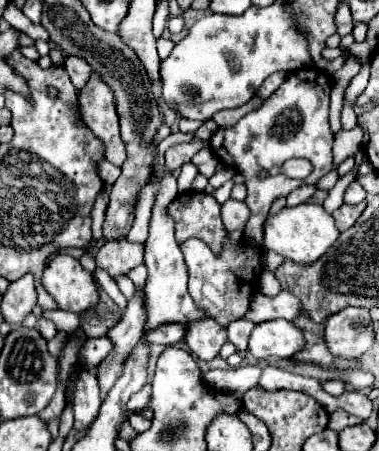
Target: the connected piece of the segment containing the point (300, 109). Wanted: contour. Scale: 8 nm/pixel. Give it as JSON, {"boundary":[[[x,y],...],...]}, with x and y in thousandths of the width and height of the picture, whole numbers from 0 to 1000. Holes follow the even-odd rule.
{"boundary":[[[784,153],[763,162],[747,188],[694,224],[689,237],[652,251],[620,282],[594,286],[588,335],[578,348],[609,357],[609,370],[625,375],[652,401],[652,441],[646,450],[662,463],[662,481],[646,503],[646,525],[668,534],[668,543],[694,548],[694,490],[715,450],[731,437],[763,432],[773,419],[794,410],[826,410],[858,384],[879,375],[879,295],[868,290],[868,206],[873,206],[873,175],[863,162],[815,153]],[[799,348],[815,353],[826,379],[810,397],[763,397],[752,388],[726,388],[710,397],[683,397],[689,375],[741,370],[757,353]]]}

